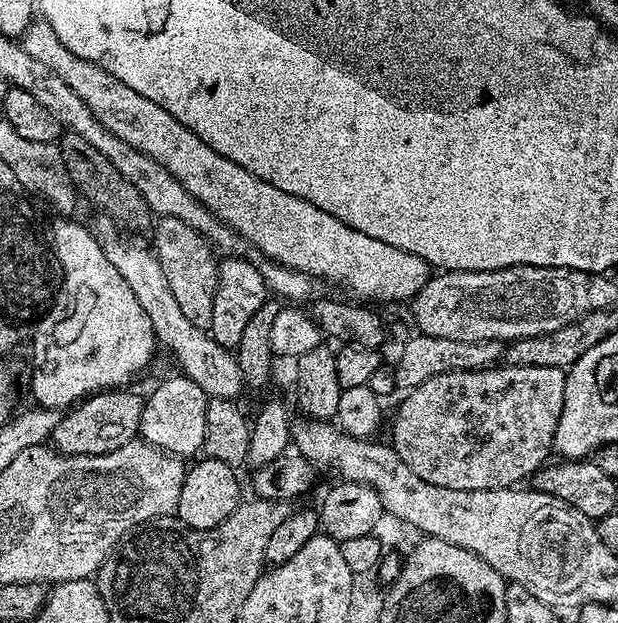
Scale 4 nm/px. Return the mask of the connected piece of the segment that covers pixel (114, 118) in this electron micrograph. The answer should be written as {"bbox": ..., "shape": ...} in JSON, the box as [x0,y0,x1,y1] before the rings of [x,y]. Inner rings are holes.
{"bbox":[21,21,433,303],"shape":[[[32,21],[30,28],[21,35],[21,45],[25,52],[29,52],[29,56],[47,65],[52,72],[57,72],[57,76],[61,76],[61,80],[65,80],[65,84],[69,84],[69,88],[73,88],[73,92],[77,92],[77,96],[81,96],[81,100],[89,104],[89,112],[93,112],[93,116],[97,116],[99,123],[109,132],[113,132],[117,140],[125,140],[125,144],[137,148],[137,152],[145,152],[145,156],[157,160],[161,168],[165,168],[183,185],[185,192],[189,192],[204,208],[213,212],[213,216],[217,216],[228,228],[241,235],[248,247],[255,249],[256,246],[262,257],[307,274],[310,278],[336,282],[337,285],[352,290],[356,299],[370,300],[372,303],[387,300],[406,303],[417,292],[421,292],[421,288],[425,288],[427,281],[433,277],[432,267],[421,260],[421,256],[413,256],[413,252],[404,252],[402,248],[393,248],[393,244],[385,244],[382,240],[373,240],[373,236],[365,236],[365,232],[349,228],[349,224],[337,220],[337,216],[321,212],[321,208],[309,204],[309,200],[289,196],[289,192],[281,192],[281,188],[273,188],[273,184],[265,184],[265,180],[245,172],[241,164],[225,160],[225,156],[213,152],[213,148],[209,148],[205,140],[189,132],[185,124],[173,120],[173,116],[169,116],[169,112],[165,112],[161,104],[153,104],[153,100],[141,96],[141,92],[133,92],[133,88],[121,84],[117,76],[109,76],[105,68],[89,60],[81,60],[81,56],[73,56],[73,52],[69,52],[69,48],[65,48],[65,44],[57,40],[57,32],[53,32],[47,22]]]}

